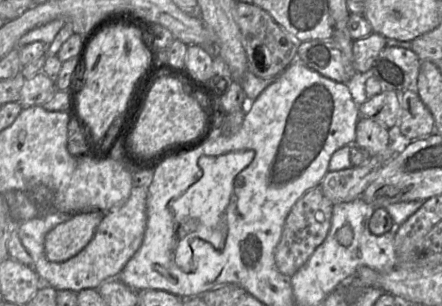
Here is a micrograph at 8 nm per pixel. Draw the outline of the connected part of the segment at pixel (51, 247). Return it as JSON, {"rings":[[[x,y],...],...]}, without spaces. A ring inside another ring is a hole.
{"rings":[[[76,212],[68,221],[51,229],[44,242],[46,258],[54,263],[65,262],[79,254],[91,241],[106,212]]]}

